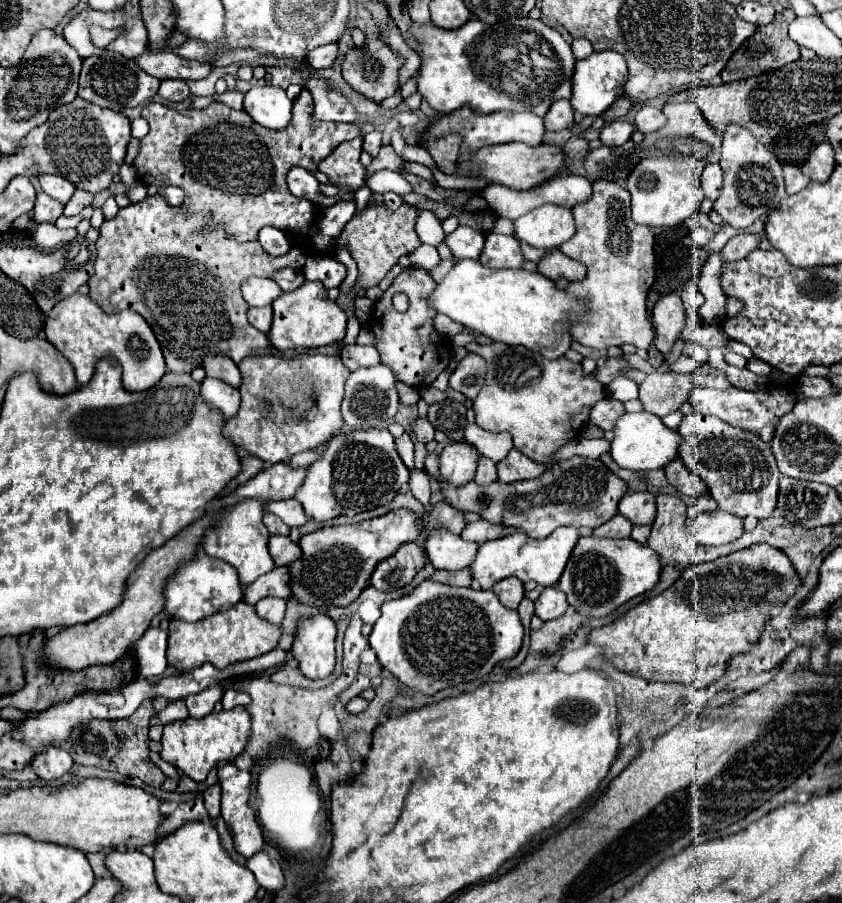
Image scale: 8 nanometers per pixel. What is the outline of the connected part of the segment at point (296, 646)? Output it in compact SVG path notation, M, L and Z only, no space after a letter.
M316 614L298 620L290 652L308 678L326 678L334 670L334 638L336 624L330 616Z

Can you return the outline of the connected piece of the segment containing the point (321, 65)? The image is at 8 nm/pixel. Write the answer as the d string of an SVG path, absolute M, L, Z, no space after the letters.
M332 42L332 44L324 44L324 46L308 52L306 62L314 70L324 70L324 68L330 68L336 62L336 58L338 58L338 42Z

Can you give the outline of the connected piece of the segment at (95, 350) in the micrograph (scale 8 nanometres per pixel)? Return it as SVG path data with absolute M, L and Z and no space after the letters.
M72 294L60 300L46 316L44 334L48 342L52 342L70 360L70 364L76 370L76 380L80 386L90 382L94 374L94 366L102 356L116 356L116 360L124 368L124 376L122 376L124 388L130 392L142 392L152 388L158 382L158 378L164 376L166 372L160 344L148 322L134 310L104 314L100 306L92 302L90 296Z

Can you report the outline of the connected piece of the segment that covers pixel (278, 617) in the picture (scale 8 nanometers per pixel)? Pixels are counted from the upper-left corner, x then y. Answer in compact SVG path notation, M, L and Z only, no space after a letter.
M262 598L256 602L256 614L264 620L268 620L270 624L280 624L284 618L284 610L286 610L286 602L280 598Z

